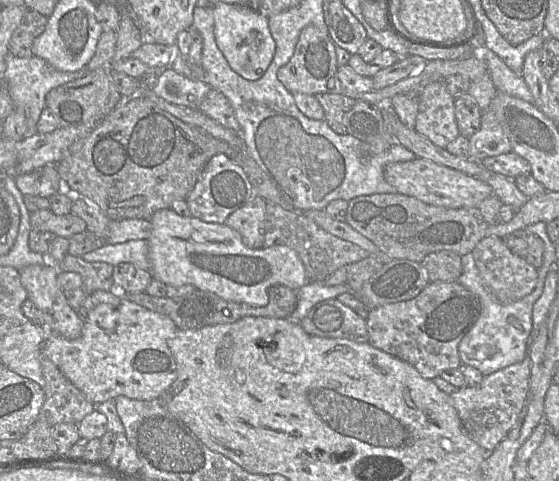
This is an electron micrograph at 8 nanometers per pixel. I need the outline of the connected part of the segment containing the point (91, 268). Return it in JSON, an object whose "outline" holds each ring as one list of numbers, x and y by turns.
{"outline":[[67,254,63,261,56,266,59,270,78,273,82,277,82,288,86,294,98,290,110,291,114,289,114,266,108,263,87,262,82,257]]}

